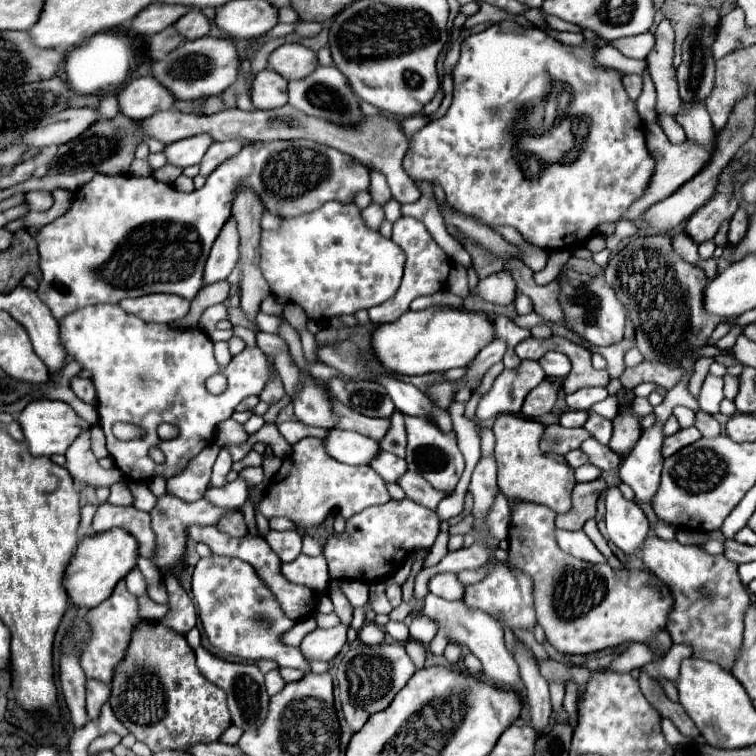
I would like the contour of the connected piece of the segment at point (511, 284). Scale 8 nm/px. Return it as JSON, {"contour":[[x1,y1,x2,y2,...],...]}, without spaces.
{"contour":[[507,271,493,273,485,279,479,279,475,295,495,305,509,305,515,299,515,281]]}

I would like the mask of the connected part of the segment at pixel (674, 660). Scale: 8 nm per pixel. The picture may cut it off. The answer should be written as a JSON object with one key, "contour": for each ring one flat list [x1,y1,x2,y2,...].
{"contour":[[683,643,681,645,673,645,671,651,667,651,667,655,663,659,645,665,645,671,651,677,665,677,669,681,677,681,677,677,679,677,679,663,685,657,691,657,691,647,685,647]]}

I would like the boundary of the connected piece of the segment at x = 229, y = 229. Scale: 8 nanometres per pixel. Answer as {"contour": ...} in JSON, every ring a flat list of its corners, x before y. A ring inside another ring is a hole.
{"contour":[[231,217,221,229,209,253,203,273,203,285,225,281,233,271,233,267,237,265,237,261,239,261,239,233,237,233,237,223]]}

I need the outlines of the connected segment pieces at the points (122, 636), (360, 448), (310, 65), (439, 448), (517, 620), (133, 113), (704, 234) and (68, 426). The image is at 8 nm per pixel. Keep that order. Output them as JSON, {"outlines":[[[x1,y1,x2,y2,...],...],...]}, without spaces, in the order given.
{"outlines":[[[125,581,117,583,115,591,111,593,111,597,107,601,97,605,95,609,89,609,87,619,91,623,93,635,81,653,81,667,89,679,101,679,105,683,111,681,113,669,121,661,121,657,129,645,129,635,131,635,133,623,137,623,137,617,139,617,137,599,125,589]],[[329,429,323,437,323,445,327,455,347,465,367,465,379,451,379,443,375,439,343,429]],[[285,43,269,57,269,69,275,69,285,79,303,79,317,65,317,53,301,43]],[[403,415,403,419,405,419,405,431,407,431,407,457,405,457,407,467,423,475,437,491,451,495,465,469,463,455,457,447,457,437,453,433,441,431,431,419,411,417,411,415]],[[495,563,493,569,487,573,487,577,475,585,465,587,465,603,473,609,483,609,491,613,501,625,509,629,533,629,535,625,535,607,533,607,533,595,531,595,531,577,523,575,523,571,515,571,513,567,507,567,505,563]],[[155,77,131,79,119,91,121,113,137,121,151,117,157,111,173,109,175,101,177,99,171,95,171,91,167,91,167,87,161,87,161,83]],[[731,193,715,195,707,205,703,205,699,211,693,213,693,217,689,219,685,231,699,245,703,241,713,239,719,225,723,221,731,219,735,211,737,211,737,201,735,201,735,197]],[[35,399,31,401,19,415,19,425,23,429,25,441,29,445,29,451,33,457,45,455,51,457,55,453,65,453,67,447,75,441,75,437,87,429,87,421,83,421,73,409,71,405,67,405,65,401,57,401,57,399]]]}

